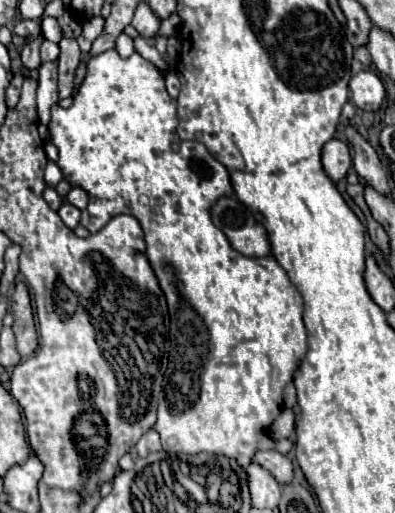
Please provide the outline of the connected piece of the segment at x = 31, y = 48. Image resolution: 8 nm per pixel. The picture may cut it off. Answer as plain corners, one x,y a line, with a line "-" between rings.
42,35
38,37
38,39
34,39
34,41
30,41
30,43
26,43
24,45
24,49
22,49
22,65
24,67
28,67
28,69
36,69
36,67
40,67
40,53
38,53
38,49
40,49
40,43
42,43

